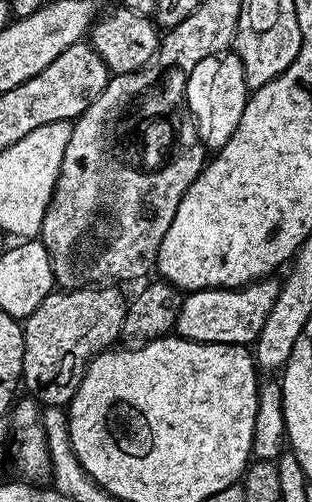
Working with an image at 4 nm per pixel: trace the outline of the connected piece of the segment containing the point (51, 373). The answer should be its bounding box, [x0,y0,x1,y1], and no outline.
[21,285,127,408]

